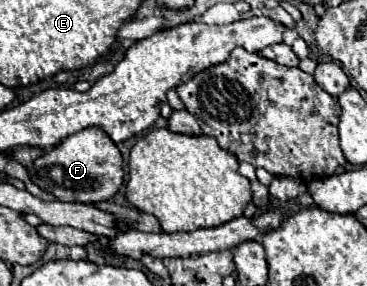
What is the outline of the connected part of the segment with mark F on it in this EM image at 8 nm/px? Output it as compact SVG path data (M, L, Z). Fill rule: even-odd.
M82 129L64 139L56 149L40 155L28 169L28 177L40 189L56 195L58 201L96 203L116 195L122 185L122 155L102 129Z

